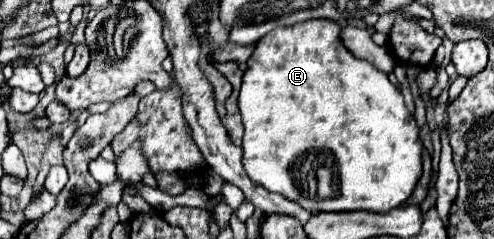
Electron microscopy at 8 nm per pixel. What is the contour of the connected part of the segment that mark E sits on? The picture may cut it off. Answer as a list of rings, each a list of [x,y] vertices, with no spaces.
[[[307,20],[293,28],[275,28],[257,42],[239,94],[245,126],[243,166],[255,184],[311,212],[389,212],[413,194],[423,174],[419,126],[415,114],[407,110],[401,90],[371,62],[349,54],[337,40],[337,32],[341,26],[333,20]]]

